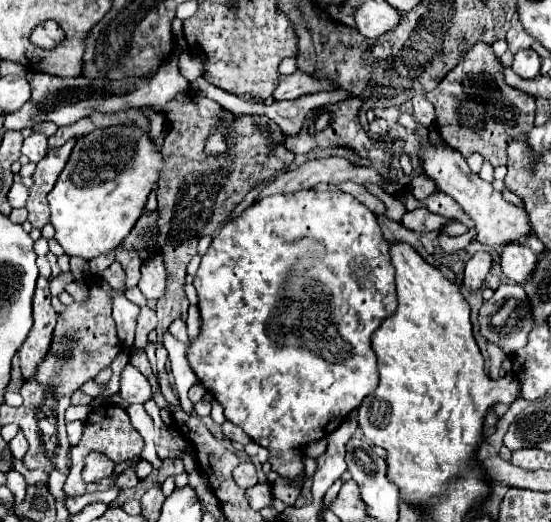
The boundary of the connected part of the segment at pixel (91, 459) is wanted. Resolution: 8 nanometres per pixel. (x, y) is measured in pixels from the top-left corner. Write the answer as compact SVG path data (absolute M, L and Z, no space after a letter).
M90 453L86 459L84 459L84 469L82 469L82 479L86 483L94 483L98 479L104 479L104 477L110 477L114 471L114 463L102 455L102 453Z

